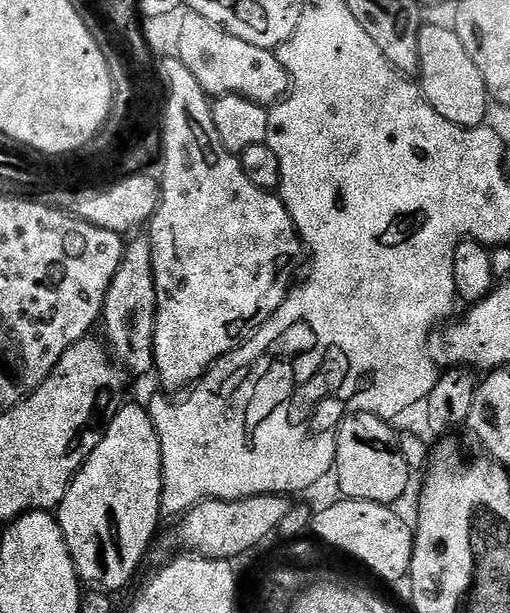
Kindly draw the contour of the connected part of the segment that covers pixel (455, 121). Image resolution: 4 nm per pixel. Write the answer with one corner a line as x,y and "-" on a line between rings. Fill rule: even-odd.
422,26
419,33
419,65
417,71
421,94
439,113
439,117
447,117
451,125
456,127
479,127
486,122
489,115
491,96
483,81
483,73
475,69
475,61
471,61
471,53
463,41
459,41
456,30
439,29
438,26

